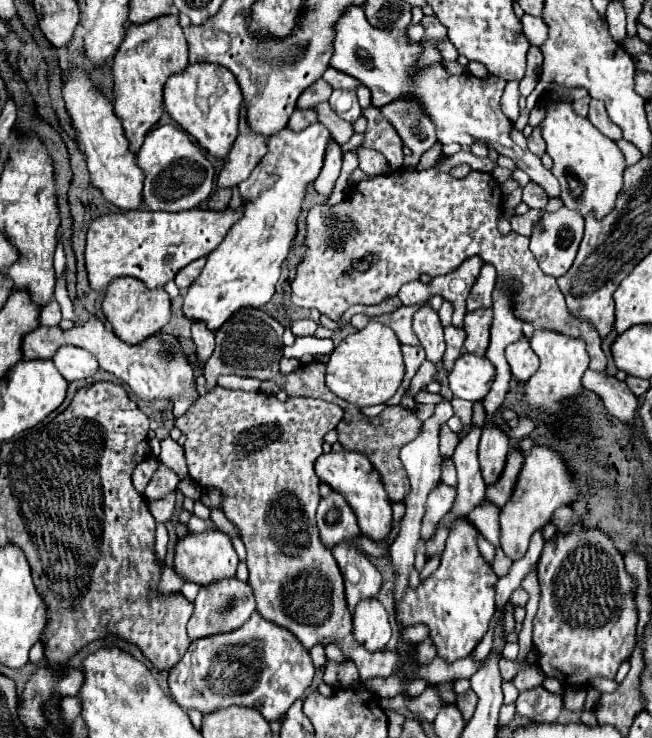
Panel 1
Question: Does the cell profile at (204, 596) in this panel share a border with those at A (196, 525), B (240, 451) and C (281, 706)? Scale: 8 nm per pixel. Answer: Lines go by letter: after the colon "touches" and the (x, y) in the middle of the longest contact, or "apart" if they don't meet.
A: apart
B: touches (253, 594)
C: touches (225, 632)

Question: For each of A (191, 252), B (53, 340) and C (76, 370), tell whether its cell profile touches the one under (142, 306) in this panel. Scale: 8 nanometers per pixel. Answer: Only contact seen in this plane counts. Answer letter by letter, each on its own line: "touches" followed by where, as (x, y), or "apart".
A: touches (132, 277)
B: touches (122, 339)
C: apart

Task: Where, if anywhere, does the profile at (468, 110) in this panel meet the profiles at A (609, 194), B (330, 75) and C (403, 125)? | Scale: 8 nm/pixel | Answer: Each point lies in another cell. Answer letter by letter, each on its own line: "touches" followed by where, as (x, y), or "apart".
A: touches (557, 181)
B: touches (346, 74)
C: touches (421, 109)

